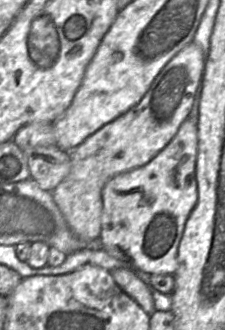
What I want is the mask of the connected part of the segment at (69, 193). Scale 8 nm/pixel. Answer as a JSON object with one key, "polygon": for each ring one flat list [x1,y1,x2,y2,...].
{"polygon":[[191,42,186,45,160,70,138,104,102,126,69,152,71,160,70,172,51,193,70,230,81,240,91,241,100,236,101,193,104,185,118,174,147,164,172,140,180,125,189,117,194,99,201,85,205,58,202,50,195,43]]}

